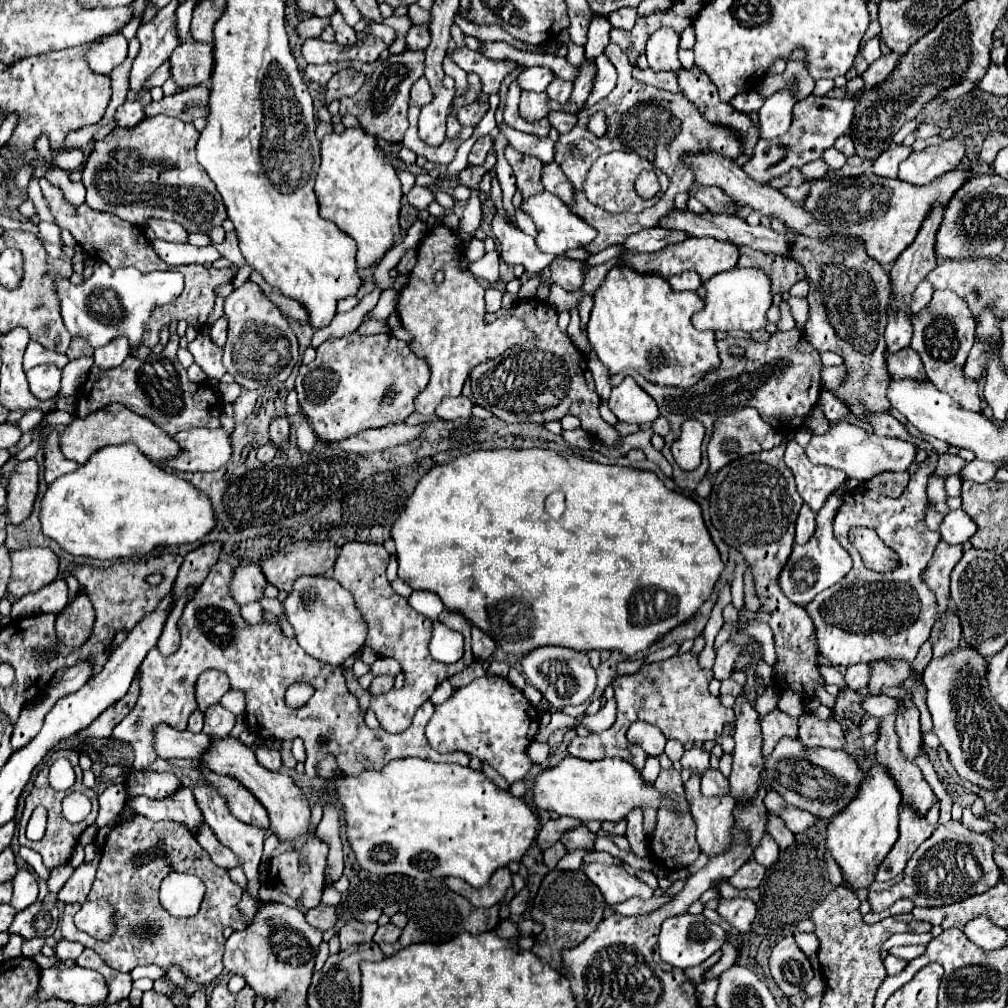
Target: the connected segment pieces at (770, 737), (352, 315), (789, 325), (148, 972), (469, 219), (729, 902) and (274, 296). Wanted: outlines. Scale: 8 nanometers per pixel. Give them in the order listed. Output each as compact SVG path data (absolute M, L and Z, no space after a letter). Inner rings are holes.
M773 709L761 719L761 731L763 731L763 755L767 755L781 737L797 737L797 719L789 717L779 709Z
M375 287L371 293L367 293L367 295L359 301L359 305L357 305L355 309L351 309L351 311L347 311L347 313L337 313L337 317L331 321L331 325L327 325L327 329L315 331L315 335L313 335L311 340L311 347L317 349L317 347L319 347L321 343L325 343L327 339L341 339L341 337L353 333L353 331L361 325L363 317L377 305L381 291L383 291L383 289Z
M781 301L779 311L781 311L781 319L777 321L777 329L779 329L779 331L791 331L791 329L795 327L795 319L791 317L791 311L789 311L787 301Z
M156 965L139 966L134 969L134 973L131 973L134 981L145 977L155 981L155 979L160 979L164 975L165 972Z
M471 191L471 199L467 201L467 207L463 211L463 217L459 219L459 229L465 235L475 237L479 225L481 225L481 201L479 201L479 193L477 191Z
M721 899L717 913L725 917L733 927L739 929L739 933L747 933L751 929L751 923L755 919L755 903L751 899Z
M251 271L249 279L251 279L255 285L261 287L261 291L279 307L279 311L281 311L285 317L291 317L291 319L301 321L301 323L307 321L307 313L303 313L303 305L299 305L297 301L291 301L289 297L283 297L283 293L279 293L279 289L271 289L271 285L267 285L267 283L259 277L259 273Z

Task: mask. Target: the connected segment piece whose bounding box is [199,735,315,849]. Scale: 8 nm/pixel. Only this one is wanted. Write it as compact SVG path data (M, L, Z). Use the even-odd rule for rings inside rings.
M231 735L213 737L211 747L199 757L199 763L217 775L235 777L241 785L245 785L267 809L269 819L271 819L271 831L281 841L293 841L293 849L297 849L301 843L315 837L315 835L307 835L311 809L309 809L309 803L307 803L305 795L301 793L301 789L285 773L271 773L271 771L263 769L255 759L255 751L251 747L243 745L239 739L235 739Z

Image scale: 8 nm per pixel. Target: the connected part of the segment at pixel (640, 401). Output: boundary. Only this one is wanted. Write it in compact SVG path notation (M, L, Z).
M625 377L617 387L611 389L609 397L609 409L615 413L615 417L623 423L653 423L659 417L659 409L655 409L655 401L639 389L639 385Z

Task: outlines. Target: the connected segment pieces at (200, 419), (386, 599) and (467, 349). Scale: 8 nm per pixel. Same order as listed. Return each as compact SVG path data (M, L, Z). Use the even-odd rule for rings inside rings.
M171 333L169 343L161 351L161 355L149 355L143 361L129 355L127 361L123 361L123 365L115 369L93 367L85 381L85 399L83 399L83 389L77 395L79 401L77 413L81 411L93 413L97 409L103 409L105 405L123 403L133 413L149 417L167 435L175 435L181 429L193 429L193 427L217 429L221 425L219 397L209 385L205 387L199 383L191 383L187 379L187 369L177 361L177 349L179 349L179 337L177 333Z
M351 541L351 543L345 543L339 551L339 555L337 555L337 561L335 561L335 567L333 567L333 579L353 595L355 605L361 611L361 617L365 619L365 623L369 627L367 645L371 649L375 649L381 657L393 657L395 661L399 661L403 665L405 687L397 689L397 691L373 695L370 699L370 708L377 713L381 727L385 731L399 733L399 731L407 729L407 725L411 725L415 711L431 697L431 693L435 691L435 687L441 681L449 679L451 675L463 671L467 665L473 663L471 623L461 613L443 611L439 615L439 621L443 625L447 625L449 629L459 631L465 637L465 653L463 653L461 661L451 663L451 665L433 661L431 655L429 655L429 649L427 649L431 635L433 635L433 621L425 615L415 613L415 609L411 609L407 599L403 599L401 595L397 595L391 589L387 575L385 575L387 565L389 565L389 553L383 545Z
M443 223L429 227L417 247L417 263L409 271L407 283L397 297L395 311L399 321L415 339L411 351L427 359L431 367L431 381L415 399L415 411L423 417L431 417L443 397L461 395L463 383L475 365L503 355L513 345L523 345L535 339L535 333L529 331L519 317L499 317L493 323L483 321L485 289L469 271L461 269L461 257L463 247L453 229ZM435 271L445 273L445 279L439 285L433 283Z

